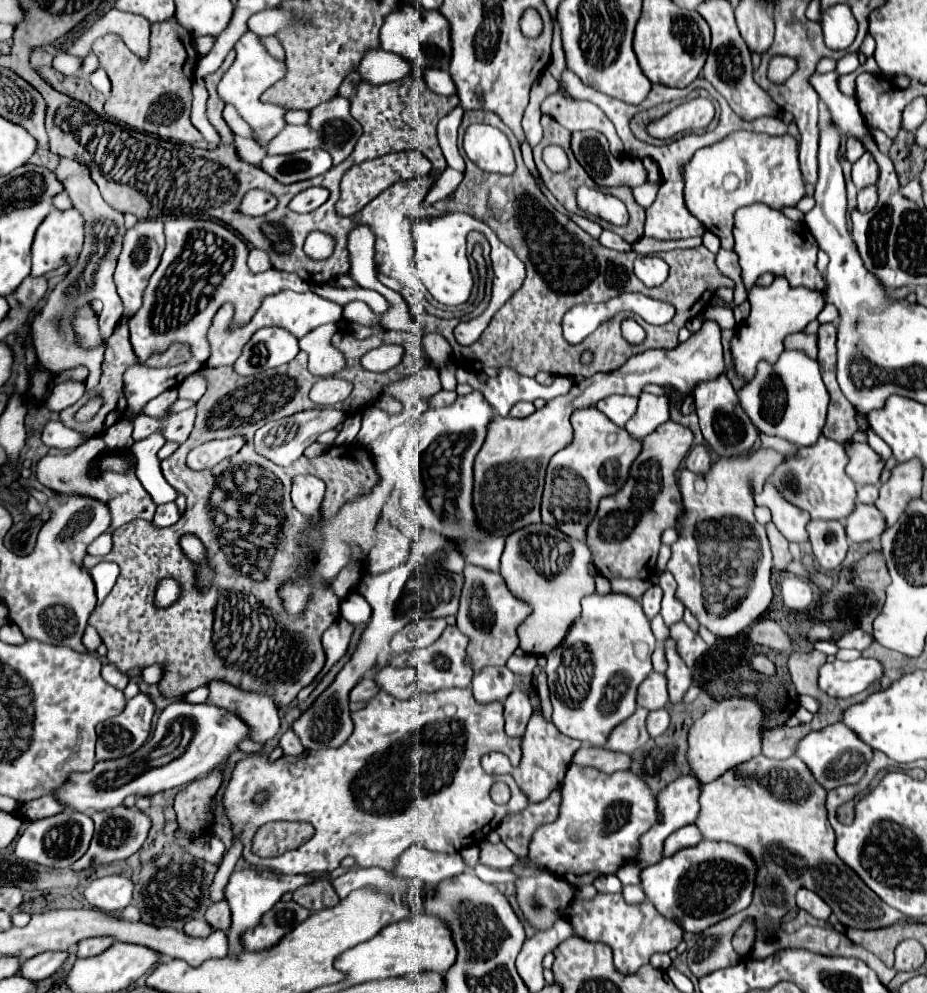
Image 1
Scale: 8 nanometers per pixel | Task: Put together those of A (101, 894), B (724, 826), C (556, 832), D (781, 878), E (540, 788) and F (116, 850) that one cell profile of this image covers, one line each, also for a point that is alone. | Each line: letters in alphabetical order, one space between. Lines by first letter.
A
B D
C
E
F

